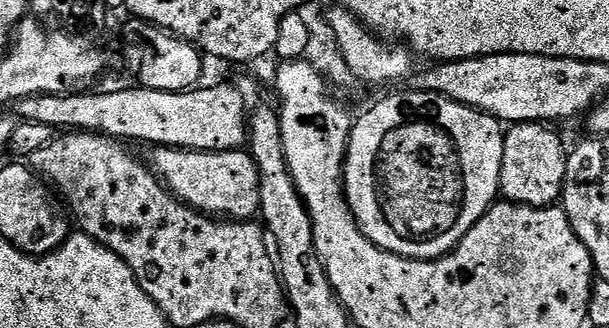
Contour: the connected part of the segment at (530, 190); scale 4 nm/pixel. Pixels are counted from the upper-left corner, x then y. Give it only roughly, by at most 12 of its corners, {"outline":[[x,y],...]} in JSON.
{"outline":[[545,124],[503,143],[500,195],[555,207],[569,148]]}

